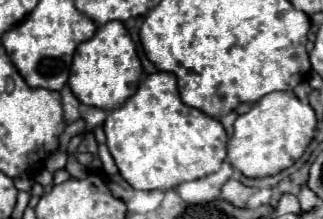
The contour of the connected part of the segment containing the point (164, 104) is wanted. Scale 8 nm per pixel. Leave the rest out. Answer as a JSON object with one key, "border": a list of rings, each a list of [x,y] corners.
{"border":[[[154,73],[104,121],[106,145],[130,187],[168,191],[180,183],[216,173],[226,159],[226,133],[218,119],[182,103],[174,73]]]}

